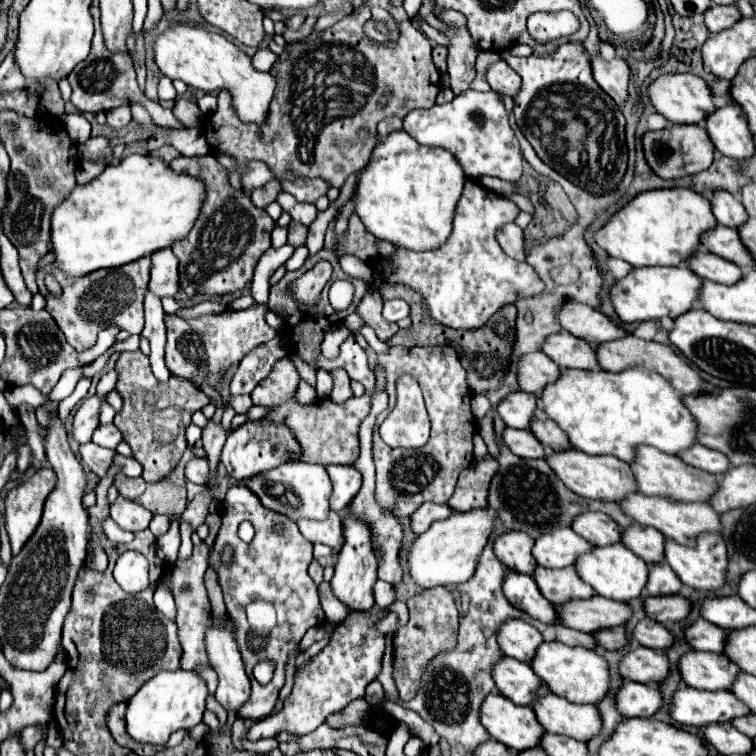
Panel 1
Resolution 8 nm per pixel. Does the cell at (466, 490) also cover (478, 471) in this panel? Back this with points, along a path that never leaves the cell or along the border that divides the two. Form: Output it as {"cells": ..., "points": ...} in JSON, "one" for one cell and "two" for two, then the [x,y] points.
{"cells":"one","points":[[474,479]]}

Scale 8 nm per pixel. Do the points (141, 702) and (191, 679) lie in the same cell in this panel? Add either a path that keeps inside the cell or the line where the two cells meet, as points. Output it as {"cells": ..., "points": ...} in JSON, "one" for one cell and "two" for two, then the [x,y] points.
{"cells":"one","points":[[166,695]]}

